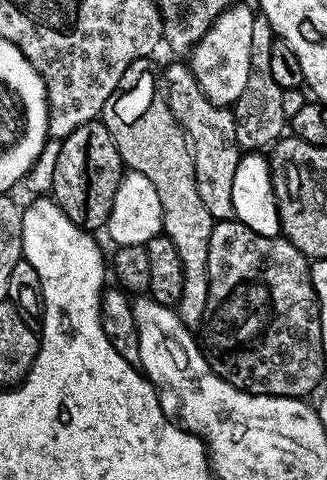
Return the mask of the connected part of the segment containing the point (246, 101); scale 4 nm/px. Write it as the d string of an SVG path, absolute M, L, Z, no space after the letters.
M254 16L251 27L251 75L247 75L247 87L243 95L231 106L235 119L235 139L245 151L265 151L286 132L287 118L283 111L285 90L275 83L270 71L270 56L275 34L267 19Z

